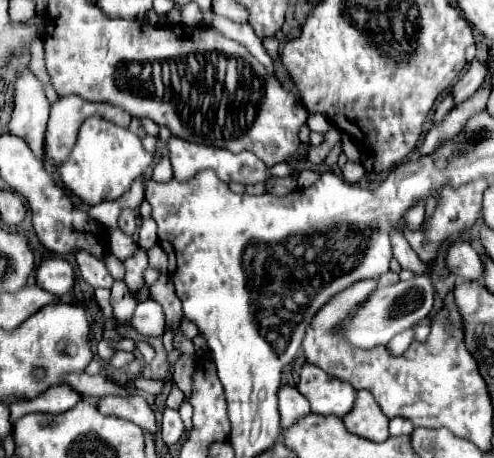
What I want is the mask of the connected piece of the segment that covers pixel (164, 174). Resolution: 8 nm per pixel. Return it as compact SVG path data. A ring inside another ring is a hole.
M163 157L155 169L153 169L153 179L159 181L159 183L165 183L165 181L171 181L173 179L173 171L171 171L171 163L167 157Z

